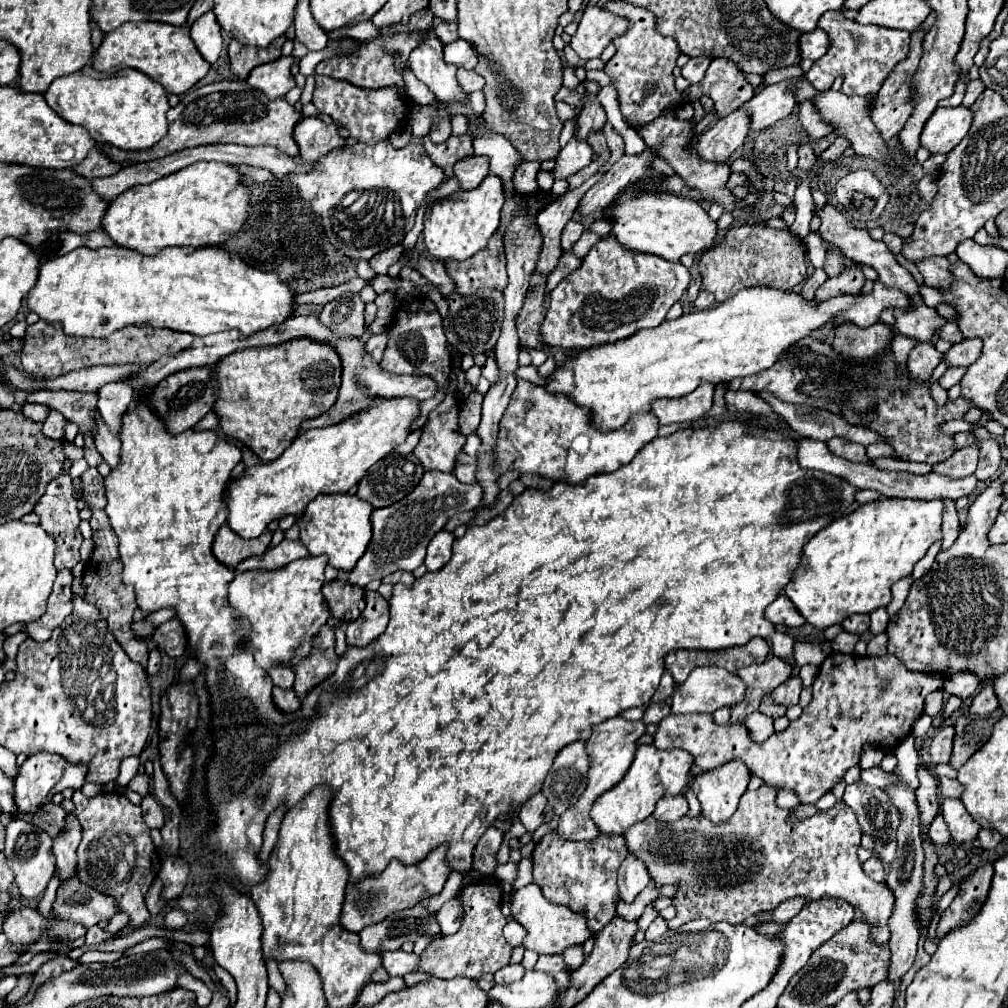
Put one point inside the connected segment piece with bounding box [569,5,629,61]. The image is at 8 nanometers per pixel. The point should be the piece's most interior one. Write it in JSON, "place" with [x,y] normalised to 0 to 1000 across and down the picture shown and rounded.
{"place":[592,29]}

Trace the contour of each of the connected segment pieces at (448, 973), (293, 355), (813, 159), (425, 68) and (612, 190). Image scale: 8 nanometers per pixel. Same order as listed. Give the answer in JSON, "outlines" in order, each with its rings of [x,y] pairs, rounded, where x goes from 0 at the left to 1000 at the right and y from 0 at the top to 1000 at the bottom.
{"outlines":[[[[481,872],[473,878],[461,880],[459,884],[461,908],[457,922],[447,930],[438,930],[432,932],[428,938],[424,938],[424,941],[418,945],[414,963],[436,971],[449,971],[455,967],[475,971],[479,965],[491,965],[497,959],[501,959],[505,955],[509,939],[499,930],[499,920],[503,912],[499,910],[495,896],[497,896],[495,874]]],[[[289,338],[275,344],[249,344],[229,350],[213,362],[213,374],[217,380],[213,408],[221,430],[243,439],[263,457],[275,455],[291,439],[299,418],[313,416],[330,404],[338,382],[338,358],[322,342]]],[[[795,142],[793,144],[793,168],[803,170],[803,168],[807,168],[809,162],[811,162],[811,154],[807,150],[807,144],[805,142]]],[[[424,37],[420,45],[412,49],[406,57],[406,66],[416,80],[420,80],[426,90],[438,102],[463,102],[463,92],[451,78],[451,64],[441,64],[439,45],[432,37]]],[[[642,148],[638,154],[618,154],[602,172],[600,176],[590,182],[574,199],[572,209],[576,215],[588,213],[590,209],[596,209],[600,203],[604,203],[610,193],[620,188],[624,182],[630,182],[638,178],[644,170],[648,150]]]]}

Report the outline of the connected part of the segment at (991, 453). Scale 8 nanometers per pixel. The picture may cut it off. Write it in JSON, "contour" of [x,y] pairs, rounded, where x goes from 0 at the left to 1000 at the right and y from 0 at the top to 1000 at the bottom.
{"contour":[[[981,436],[981,438],[969,438],[973,441],[973,453],[971,453],[971,463],[967,467],[967,473],[971,477],[979,477],[979,475],[985,475],[987,469],[991,467],[991,461],[993,461],[993,447],[991,447],[991,441]]]}

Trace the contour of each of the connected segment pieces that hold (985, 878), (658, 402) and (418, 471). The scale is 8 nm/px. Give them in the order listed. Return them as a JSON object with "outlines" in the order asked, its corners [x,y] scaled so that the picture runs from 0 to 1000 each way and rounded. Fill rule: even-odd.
{"outlines":[[[[979,856],[971,862],[967,862],[953,878],[951,888],[947,894],[934,906],[932,918],[930,918],[930,932],[936,932],[939,926],[943,926],[949,920],[955,920],[957,916],[965,914],[965,910],[973,904],[985,870],[985,858]]],[[[695,382],[695,386],[689,386],[676,396],[650,396],[646,406],[654,414],[656,422],[688,418],[705,406],[707,386],[707,382]]],[[[384,451],[374,457],[356,477],[354,491],[372,505],[384,503],[406,491],[418,477],[422,465],[412,451]]]]}

